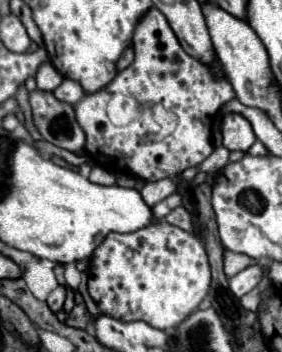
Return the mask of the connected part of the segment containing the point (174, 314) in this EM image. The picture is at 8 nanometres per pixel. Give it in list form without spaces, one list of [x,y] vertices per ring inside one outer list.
[[[159,220],[137,232],[111,232],[89,258],[87,286],[103,314],[121,322],[143,320],[153,328],[171,330],[207,296],[211,269],[205,246],[195,234]]]

